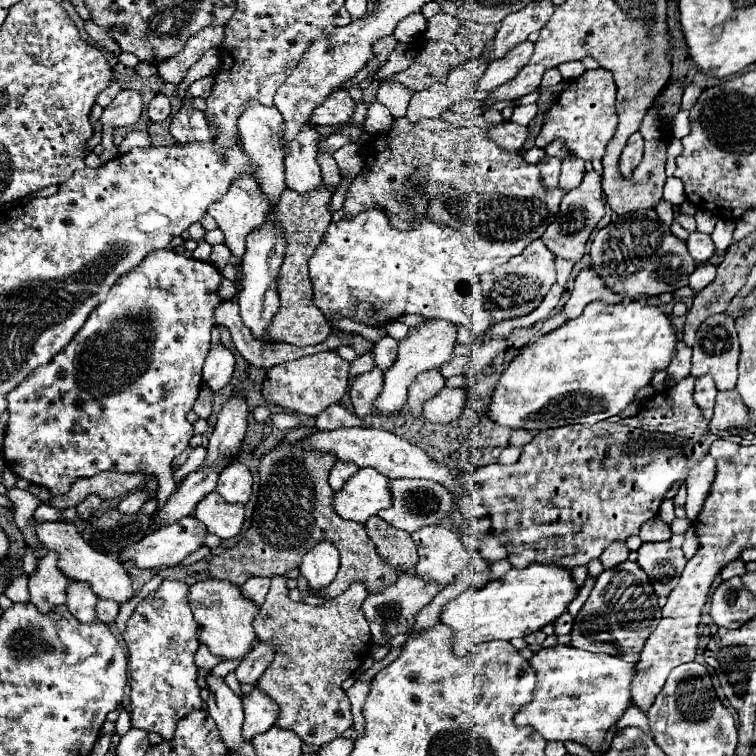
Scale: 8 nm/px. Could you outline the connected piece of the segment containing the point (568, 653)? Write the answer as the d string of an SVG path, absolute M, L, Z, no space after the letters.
M564 644L538 648L528 662L538 680L532 702L520 708L514 716L514 724L532 726L548 742L578 742L592 752L598 752L610 726L620 720L624 710L632 704L630 684L636 676L634 664L618 662L618 656L576 650Z

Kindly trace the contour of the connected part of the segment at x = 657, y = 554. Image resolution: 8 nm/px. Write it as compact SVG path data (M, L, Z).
M668 542L642 544L636 562L648 574L650 584L658 596L668 596L674 590L676 580L686 566L682 550L672 548Z

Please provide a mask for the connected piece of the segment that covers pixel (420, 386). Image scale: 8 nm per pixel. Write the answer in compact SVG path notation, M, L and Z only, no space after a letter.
M440 370L422 372L422 374L412 382L412 388L408 388L410 414L416 416L416 418L422 418L422 404L424 404L424 400L436 396L436 392L440 392L442 388L444 388L444 378L442 378Z

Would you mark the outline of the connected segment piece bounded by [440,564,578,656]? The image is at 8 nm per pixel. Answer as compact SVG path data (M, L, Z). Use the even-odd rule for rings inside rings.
M530 564L524 570L512 568L502 580L492 580L484 588L464 590L442 608L440 620L454 630L452 644L456 656L464 656L474 644L524 638L526 634L540 630L564 614L576 594L578 588L566 568L552 564Z

